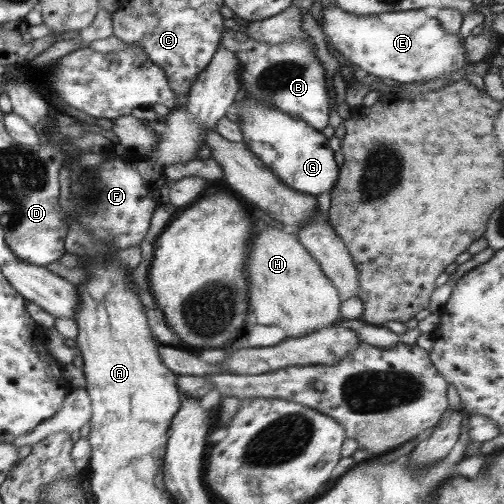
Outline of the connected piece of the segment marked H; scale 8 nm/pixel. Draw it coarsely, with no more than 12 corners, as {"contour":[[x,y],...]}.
{"contour":[[282,228],[251,238],[249,312],[300,338],[339,316],[336,286]]}

